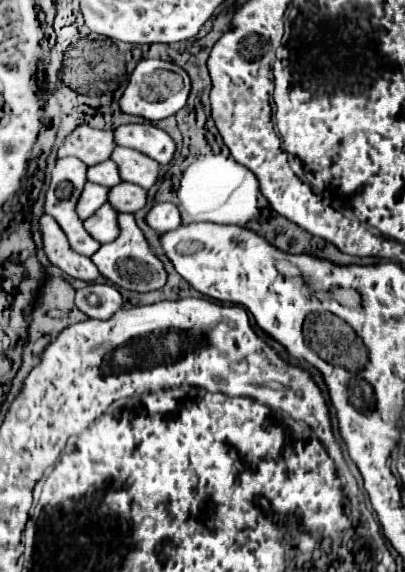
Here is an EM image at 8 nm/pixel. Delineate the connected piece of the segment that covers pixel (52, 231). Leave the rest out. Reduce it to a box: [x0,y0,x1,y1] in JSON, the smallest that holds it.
[39,214,99,282]

